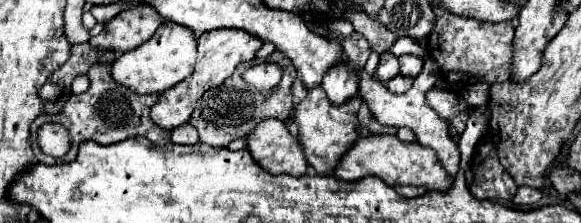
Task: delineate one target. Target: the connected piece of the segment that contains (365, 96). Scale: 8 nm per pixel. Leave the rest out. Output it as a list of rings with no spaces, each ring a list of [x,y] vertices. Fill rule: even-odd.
[[[426,60],[422,72],[420,72],[420,74],[416,76],[416,80],[414,80],[414,86],[412,86],[408,92],[404,92],[404,94],[392,94],[392,92],[386,90],[386,86],[384,86],[380,80],[376,80],[374,76],[368,76],[368,74],[364,74],[364,72],[360,70],[358,96],[362,98],[364,104],[368,104],[368,108],[370,108],[370,112],[372,112],[374,120],[378,120],[380,124],[384,124],[384,126],[396,126],[396,128],[406,126],[406,128],[414,130],[416,142],[418,142],[420,146],[424,146],[424,148],[432,148],[432,150],[436,152],[438,162],[440,162],[440,164],[444,166],[444,170],[448,172],[448,176],[456,176],[458,164],[460,164],[460,150],[458,150],[456,142],[454,142],[452,136],[450,136],[448,124],[428,106],[428,102],[426,102],[426,98],[424,98],[424,94],[436,84],[436,80],[438,80],[438,68],[436,68],[436,64],[434,64],[432,60]]]

